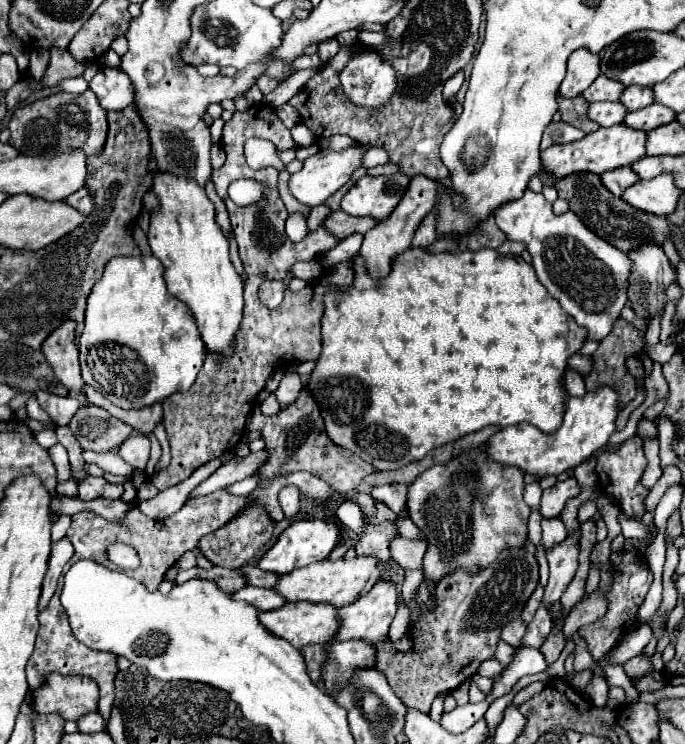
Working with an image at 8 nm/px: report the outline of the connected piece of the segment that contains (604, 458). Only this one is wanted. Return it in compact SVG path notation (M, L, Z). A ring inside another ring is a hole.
M631 437L625 443L621 443L621 447L615 453L601 453L597 459L597 475L599 475L599 485L603 489L605 495L611 495L615 499L615 503L621 507L623 513L627 513L627 517L641 521L643 513L645 513L645 497L649 493L649 489L645 489L641 485L641 475L647 467L647 459L643 455L643 441L639 437Z

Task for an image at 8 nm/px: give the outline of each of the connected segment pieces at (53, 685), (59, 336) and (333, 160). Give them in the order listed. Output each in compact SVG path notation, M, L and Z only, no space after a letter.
M49 673L41 687L31 691L31 709L35 713L57 713L67 721L97 711L99 687L87 677L65 677Z
M65 321L63 325L59 325L49 337L47 341L43 341L43 353L47 357L47 361L51 363L55 377L71 391L83 393L85 381L81 377L81 369L79 369L79 351L75 345L75 323L73 321Z
M363 145L359 147L351 147L351 149L345 149L345 151L329 151L329 149L321 149L317 155L309 157L305 161L305 167L297 173L291 175L289 179L289 193L301 201L303 205L309 205L309 207L315 207L315 205L321 205L329 195L333 195L337 189L341 189L349 179L351 179L351 173L361 167L361 157L367 149Z

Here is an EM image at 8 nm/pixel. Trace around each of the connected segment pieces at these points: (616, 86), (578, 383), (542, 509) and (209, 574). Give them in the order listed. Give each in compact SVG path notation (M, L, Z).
M599 75L591 87L587 87L581 95L587 103L595 103L595 101L619 101L621 93L623 93L623 85L619 81L613 81L605 75Z
M567 369L567 375L565 375L565 387L567 387L567 393L571 397L583 397L587 391L585 391L585 383L583 383L583 377L579 373L575 373L573 369Z
M569 477L567 481L557 481L551 489L543 491L543 499L539 505L539 513L543 519L553 519L559 517L561 511L565 509L565 503L581 493L581 485L577 483L575 477Z
M193 567L189 571L181 571L175 579L175 585L181 585L189 579L207 579L207 581L215 581L217 589L221 587L223 593L233 593L239 587L245 585L243 577L237 573L237 569L225 569L225 567L213 567L209 571L203 571L199 567Z

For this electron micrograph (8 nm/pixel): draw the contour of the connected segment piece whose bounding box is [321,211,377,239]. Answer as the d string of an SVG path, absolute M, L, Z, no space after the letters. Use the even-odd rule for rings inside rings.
M335 211L329 217L323 219L321 227L325 227L331 235L335 235L337 239L345 239L347 233L367 233L369 229L373 229L377 223L371 217L349 217L343 211Z

